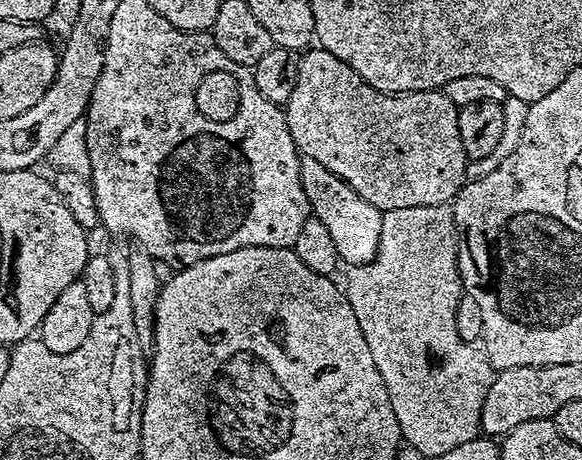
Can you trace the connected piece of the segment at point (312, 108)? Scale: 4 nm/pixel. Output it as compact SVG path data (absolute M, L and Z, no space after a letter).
M316 45L311 49L305 50L300 55L298 65L298 81L294 85L294 93L290 93L287 104L284 107L284 116L290 129L290 137L294 137L294 145L301 155L314 157L314 161L319 161L321 165L326 165L330 173L342 177L358 197L366 197L370 205L374 205L381 213L393 211L394 209L414 209L415 207L442 207L451 204L456 194L464 188L466 176L470 166L470 160L462 149L462 137L458 137L458 109L450 97L446 97L443 90L438 91L403 91L400 95L391 95L388 91L374 89L346 61L338 61L334 53L325 51L323 47Z

